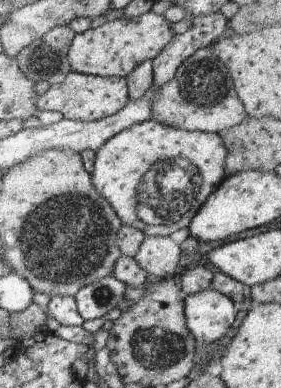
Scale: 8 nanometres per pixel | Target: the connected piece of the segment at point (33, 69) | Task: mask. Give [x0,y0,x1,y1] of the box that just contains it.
[17,25,75,86]

